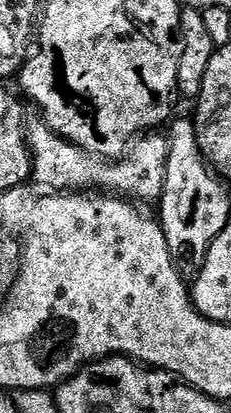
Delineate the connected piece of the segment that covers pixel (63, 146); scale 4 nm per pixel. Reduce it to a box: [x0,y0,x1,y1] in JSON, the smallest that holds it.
[25,119,169,203]

